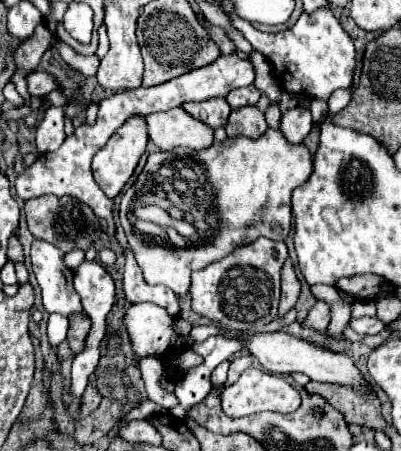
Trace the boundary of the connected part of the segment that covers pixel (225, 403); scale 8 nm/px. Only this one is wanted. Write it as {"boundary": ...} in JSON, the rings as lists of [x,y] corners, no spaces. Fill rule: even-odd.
{"boundary":[[[221,362],[213,374],[211,374],[211,386],[221,390],[219,398],[221,398],[221,408],[227,416],[249,416],[249,414],[255,414],[255,412],[261,412],[261,410],[273,410],[273,412],[295,412],[301,404],[301,396],[299,392],[287,384],[281,376],[275,376],[275,374],[269,374],[269,372],[263,372],[263,370],[255,370],[255,368],[249,368],[241,374],[241,378],[231,384],[229,388],[225,388],[225,382],[227,382],[227,368],[229,368],[229,362]]]}

